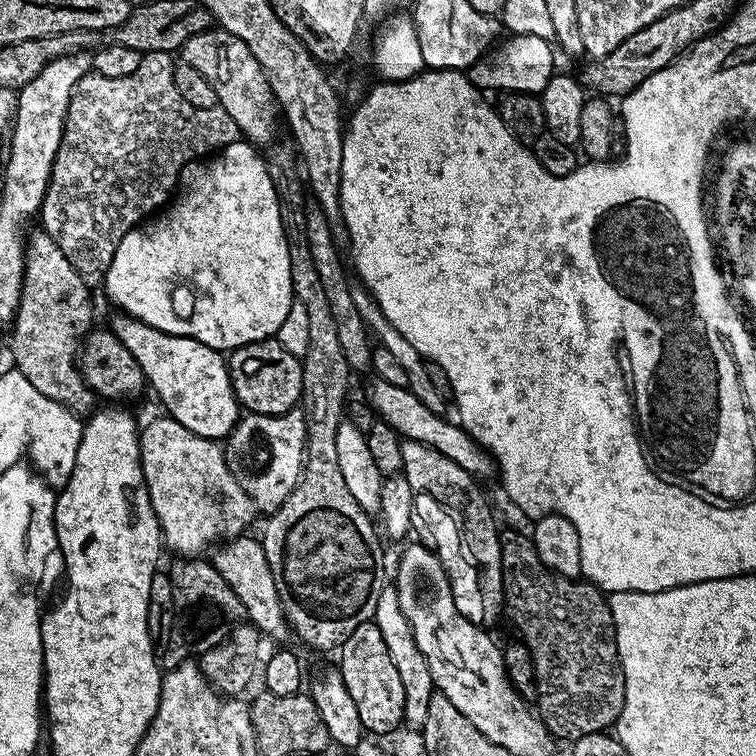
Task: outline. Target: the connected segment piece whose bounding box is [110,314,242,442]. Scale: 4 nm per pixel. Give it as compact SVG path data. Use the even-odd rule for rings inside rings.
M116 314L110 323L110 330L119 338L122 346L134 354L138 366L142 366L147 387L156 391L167 415L202 438L220 442L232 433L242 409L232 389L228 361L216 353L219 351L213 345L198 342L193 336L166 334L127 314Z

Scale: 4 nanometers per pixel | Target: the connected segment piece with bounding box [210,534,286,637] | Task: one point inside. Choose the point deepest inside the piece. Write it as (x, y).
(241, 560)

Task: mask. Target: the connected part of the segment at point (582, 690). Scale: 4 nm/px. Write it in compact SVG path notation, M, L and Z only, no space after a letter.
M505 535L500 553L506 616L512 619L513 626L520 631L519 639L532 656L537 688L534 704L540 719L557 741L571 742L586 734L609 731L622 714L626 686L618 654L614 618L610 614L605 593L583 578L571 580L546 567L527 535Z

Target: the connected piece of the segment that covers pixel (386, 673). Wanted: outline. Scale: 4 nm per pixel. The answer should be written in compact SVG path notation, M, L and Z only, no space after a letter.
M374 622L358 626L338 650L339 656L340 673L346 682L346 690L350 690L350 698L354 698L354 706L358 706L358 718L362 718L365 733L379 738L384 738L387 732L395 733L404 724L406 694L402 690L398 669L390 659L390 650L386 650L382 630L378 630Z

